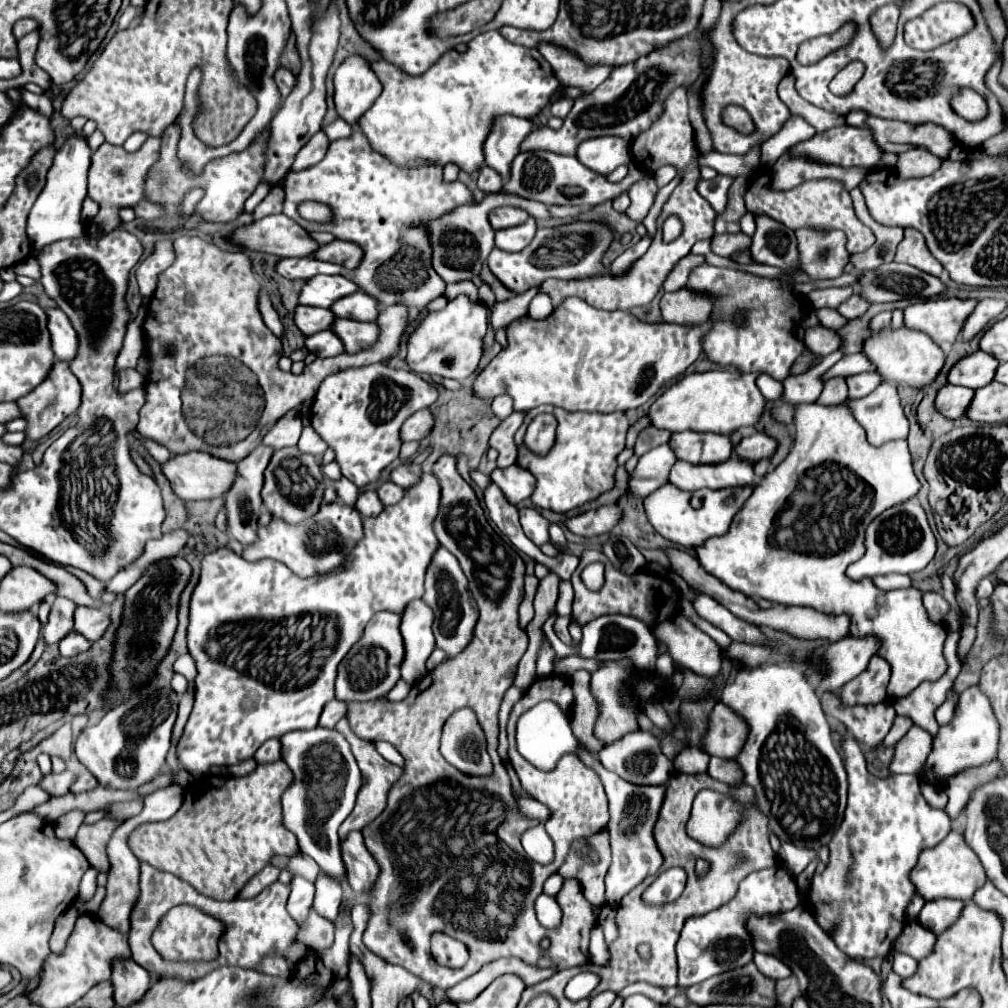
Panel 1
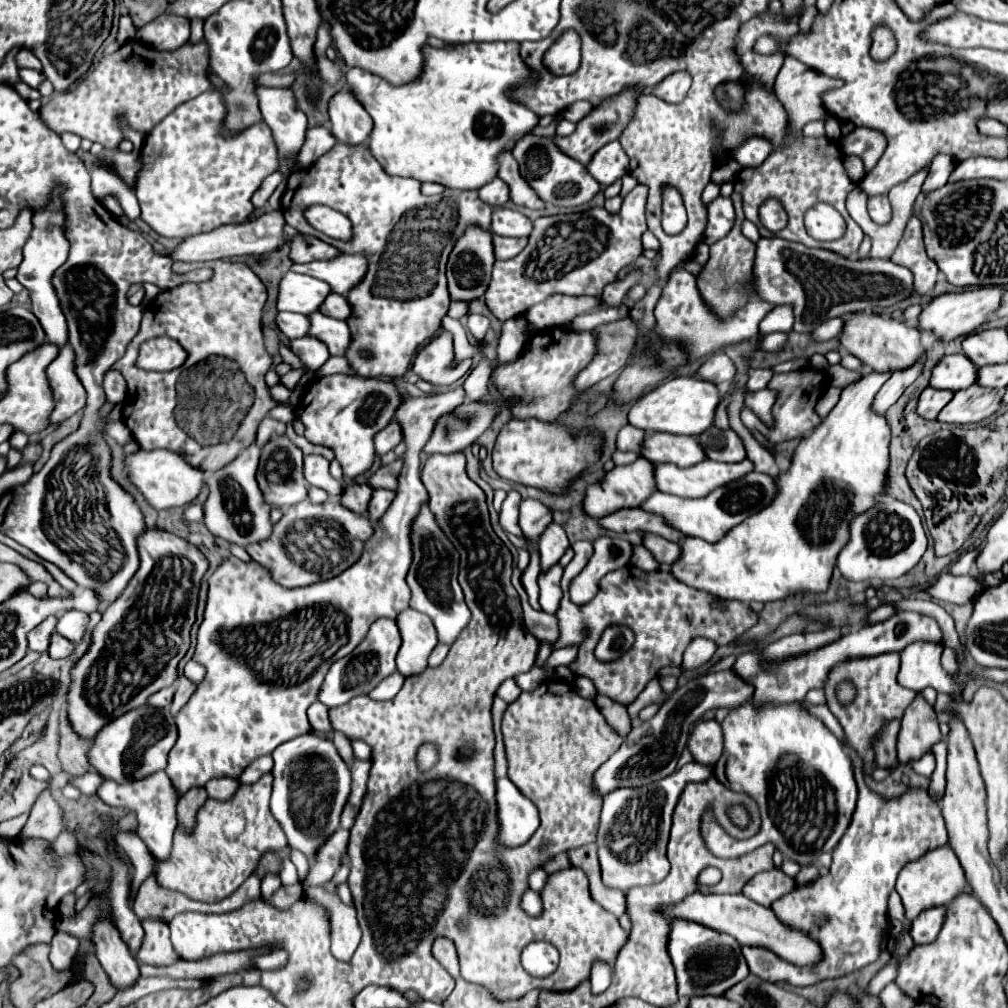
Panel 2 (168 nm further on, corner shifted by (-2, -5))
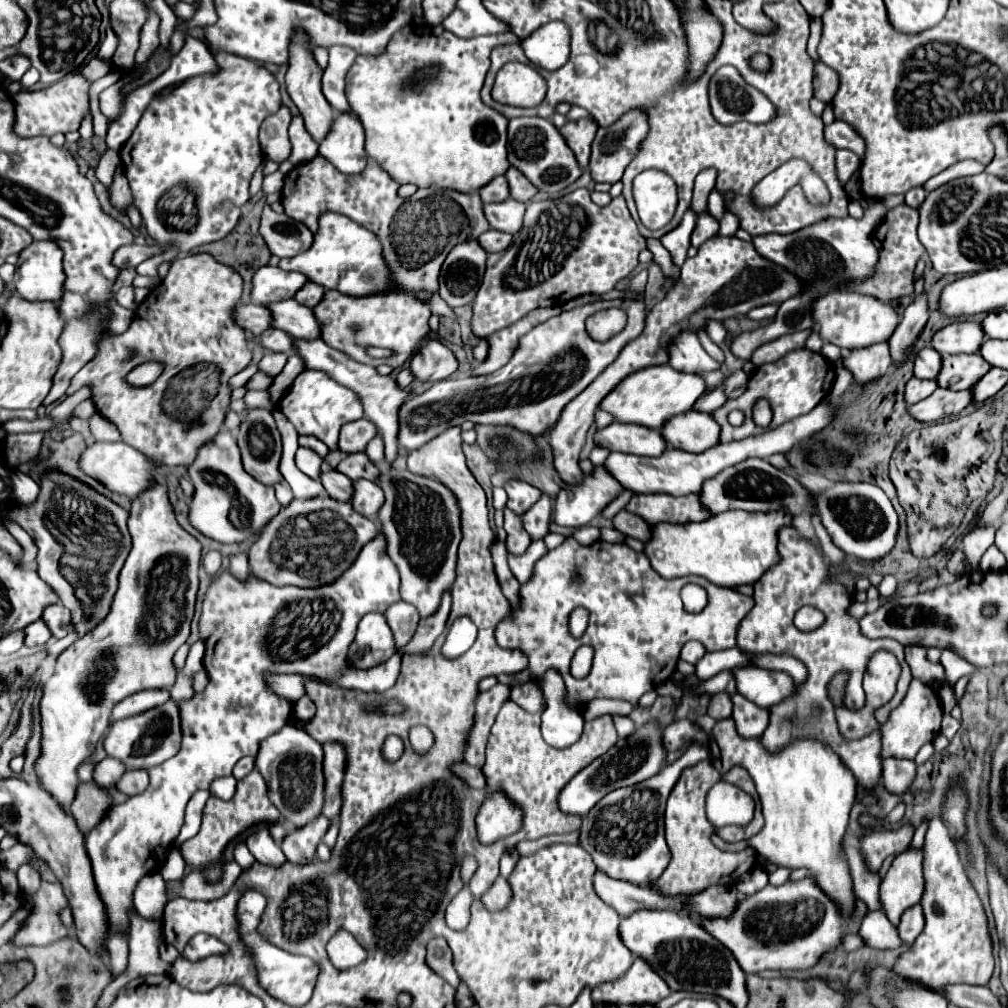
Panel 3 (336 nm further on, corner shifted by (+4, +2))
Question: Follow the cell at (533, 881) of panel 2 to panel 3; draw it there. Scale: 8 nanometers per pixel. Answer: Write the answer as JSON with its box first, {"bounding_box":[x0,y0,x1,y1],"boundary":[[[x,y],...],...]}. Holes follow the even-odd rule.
{"bounding_box":[500,849,520,879],"boundary":[[[510,849],[510,851],[506,851],[506,853],[502,855],[502,859],[500,859],[500,875],[502,875],[504,879],[508,879],[508,877],[512,875],[518,859],[520,859],[520,855],[518,855],[516,849]]]}

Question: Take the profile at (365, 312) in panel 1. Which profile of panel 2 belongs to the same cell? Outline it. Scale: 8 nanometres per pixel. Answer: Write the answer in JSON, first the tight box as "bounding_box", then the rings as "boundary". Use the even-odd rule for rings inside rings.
{"bounding_box":[320,294,352,320],"boundary":[[[328,294],[324,304],[320,304],[320,312],[324,316],[330,316],[330,318],[336,318],[336,320],[346,320],[352,312],[348,300],[340,294]]]}

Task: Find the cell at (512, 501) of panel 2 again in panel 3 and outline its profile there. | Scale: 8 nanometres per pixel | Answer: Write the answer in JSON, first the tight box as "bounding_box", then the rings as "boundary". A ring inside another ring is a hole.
{"bounding_box":[504,509,532,555],"boundary":[[[504,509],[504,529],[508,533],[508,541],[506,541],[506,547],[512,555],[522,555],[526,553],[528,545],[532,543],[530,535],[526,533],[524,525],[522,525],[522,519],[512,513],[510,509]]]}

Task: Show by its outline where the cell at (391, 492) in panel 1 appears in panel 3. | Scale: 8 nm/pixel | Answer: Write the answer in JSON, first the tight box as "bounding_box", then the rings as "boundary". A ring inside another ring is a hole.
{"bounding_box":[352,479,384,519],"boundary":[[[368,479],[354,481],[352,505],[354,505],[354,509],[358,509],[358,513],[362,513],[364,517],[376,519],[380,507],[384,505],[384,493],[382,493],[382,489],[380,489],[374,481],[368,481]]]}

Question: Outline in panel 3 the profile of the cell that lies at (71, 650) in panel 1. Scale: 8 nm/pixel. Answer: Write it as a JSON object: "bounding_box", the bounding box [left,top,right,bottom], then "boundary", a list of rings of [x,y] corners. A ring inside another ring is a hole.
{"bounding_box":[24,619,52,647],"boundary":[[[42,619],[34,621],[34,625],[28,625],[24,631],[26,631],[26,647],[40,647],[52,639],[52,633]]]}

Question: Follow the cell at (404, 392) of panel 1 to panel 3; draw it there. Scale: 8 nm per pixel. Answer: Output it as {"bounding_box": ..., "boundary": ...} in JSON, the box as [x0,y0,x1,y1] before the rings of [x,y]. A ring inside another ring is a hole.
{"bounding_box":[280,369,364,451],"boundary":[[[304,369],[294,379],[290,391],[280,401],[280,411],[288,417],[288,421],[296,427],[296,431],[300,435],[318,437],[320,441],[324,441],[330,447],[330,451],[338,451],[338,439],[340,439],[342,425],[364,417],[364,407],[356,393],[338,385],[326,373],[314,371],[314,369]]]}

